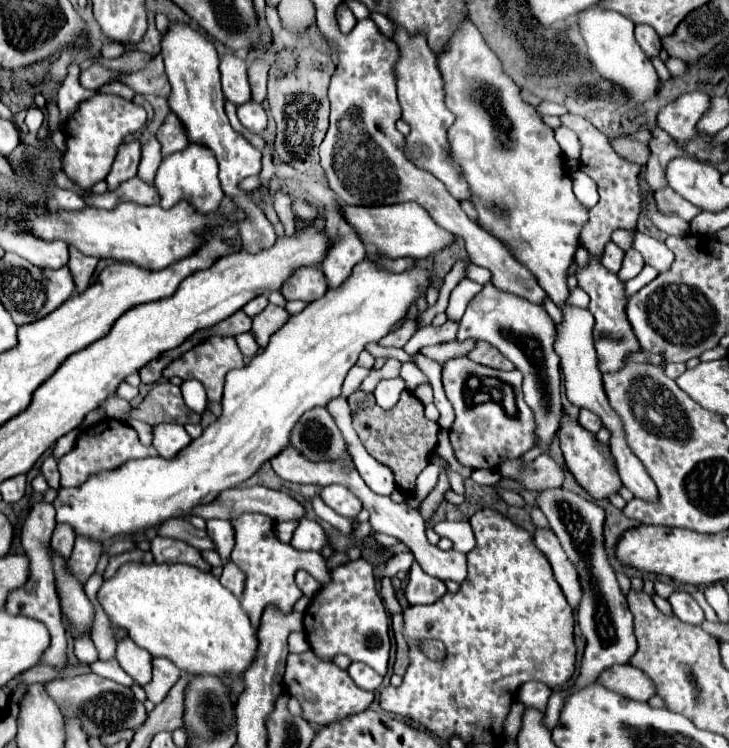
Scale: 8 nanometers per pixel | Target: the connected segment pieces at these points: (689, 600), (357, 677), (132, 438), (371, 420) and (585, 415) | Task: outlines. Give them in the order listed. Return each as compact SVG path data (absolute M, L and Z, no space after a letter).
M674 592L668 602L672 604L674 616L680 618L682 622L688 624L702 624L704 622L704 612L700 608L700 604L688 594L688 592Z
M352 662L348 666L348 674L356 682L356 686L360 686L362 690L376 690L382 684L382 676L360 662Z
M106 418L101 420L94 426L85 428L80 432L76 446L72 448L72 452L68 452L66 456L60 458L58 462L58 470L62 476L62 486L80 486L90 474L96 474L100 470L112 470L118 468L122 462L132 460L132 458L148 458L148 456L156 456L158 452L152 446L142 446L138 440L138 434L132 426L114 420L114 418Z
M362 390L350 394L348 402L350 406L358 406L352 408L352 424L368 454L378 462L386 464L388 468L392 468L396 484L402 492L414 492L416 478L428 466L428 456L436 448L436 436L440 430L436 422L430 422L424 416L424 404L420 404L420 400L416 400L416 396L408 390L400 394L400 400L392 410L380 408L376 400L370 394L364 394Z
M580 410L580 416L578 416L578 420L580 420L580 424L586 428L586 430L590 430L592 434L596 434L600 428L602 428L602 424L600 424L600 418L594 414L594 412L588 412L588 410Z

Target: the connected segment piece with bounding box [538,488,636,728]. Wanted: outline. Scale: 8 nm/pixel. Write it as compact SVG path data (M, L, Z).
M552 488L552 490L542 490L538 494L538 506L550 520L550 526L554 534L558 536L564 552L572 560L572 564L578 570L580 582L582 582L582 602L578 608L578 624L580 630L586 638L586 652L582 656L582 666L580 674L574 680L574 684L568 690L554 690L546 708L546 718L544 724L548 728L556 726L560 708L564 706L564 700L572 694L578 692L580 688L586 688L588 684L596 682L600 672L610 668L612 664L628 664L630 658L636 654L636 636L632 628L632 614L628 610L626 598L622 596L616 574L610 568L608 556L604 552L604 538L602 538L602 524L604 524L604 510L594 502L586 500L570 490L562 488Z

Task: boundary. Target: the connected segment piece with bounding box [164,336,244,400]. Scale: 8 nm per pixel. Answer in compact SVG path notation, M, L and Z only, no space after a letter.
M212 336L212 338L204 340L202 344L194 346L192 350L188 350L186 354L182 354L180 358L176 358L174 362L170 362L168 368L164 370L164 378L180 376L182 380L188 380L188 378L200 380L208 392L208 400L220 400L226 372L232 368L242 368L242 366L244 366L244 356L242 356L242 352L238 352L236 340L230 336L226 336L226 338Z

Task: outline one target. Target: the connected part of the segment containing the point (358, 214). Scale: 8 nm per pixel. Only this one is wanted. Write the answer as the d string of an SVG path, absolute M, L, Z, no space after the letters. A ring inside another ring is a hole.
M414 202L382 204L382 206L342 206L342 214L356 228L368 252L382 254L386 258L402 258L402 256L410 256L414 260L428 258L430 254L440 252L454 240L450 232L440 228L428 216L428 212Z

